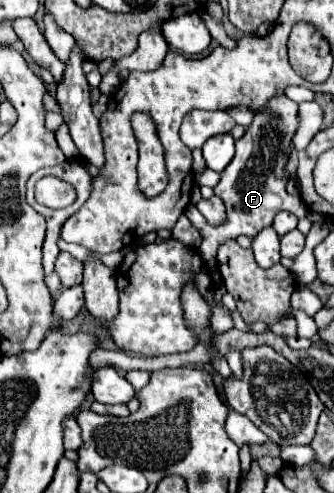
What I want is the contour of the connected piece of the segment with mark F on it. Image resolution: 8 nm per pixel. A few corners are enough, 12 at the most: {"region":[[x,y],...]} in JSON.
{"region":[[298,105],[256,111],[214,193],[226,219],[186,217],[216,261],[226,239],[258,235],[280,211],[308,209],[286,193]]}

